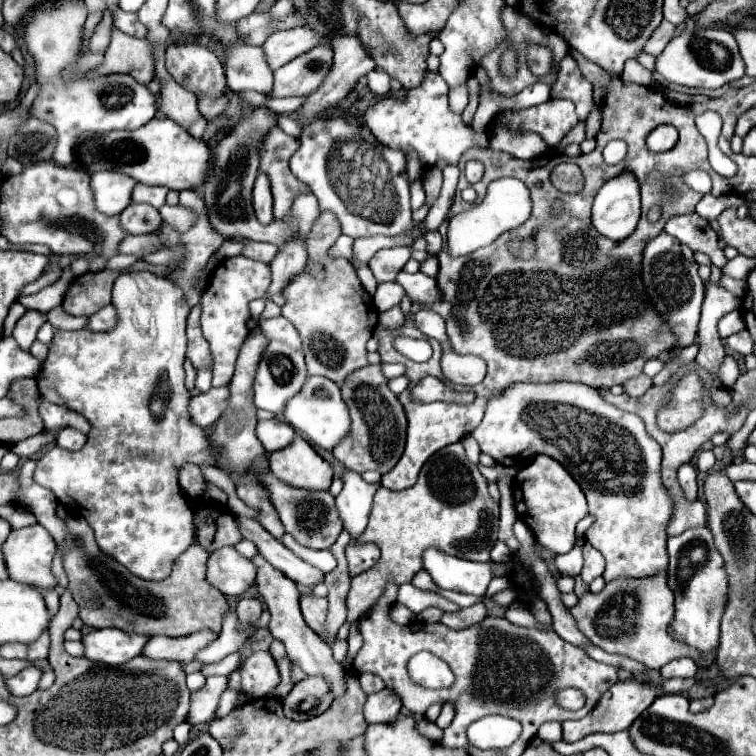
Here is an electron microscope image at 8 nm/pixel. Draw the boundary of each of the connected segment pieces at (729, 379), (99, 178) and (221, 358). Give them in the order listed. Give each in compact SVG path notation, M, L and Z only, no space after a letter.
M726 357L724 359L724 363L722 363L722 367L720 367L720 379L722 379L722 383L730 389L732 385L734 385L734 381L738 379L738 363L734 361L734 357Z
M110 171L94 173L92 189L94 189L98 211L106 215L122 213L122 209L126 209L132 201L130 193L134 185L136 181L132 177L126 177L124 173L110 173Z
M244 255L230 257L214 269L210 283L202 295L202 317L200 317L202 333L210 343L212 351L212 371L214 371L212 387L224 387L230 383L238 351L244 339L248 337L248 325L246 325L250 319L248 303L264 298L271 280L268 264L248 259Z

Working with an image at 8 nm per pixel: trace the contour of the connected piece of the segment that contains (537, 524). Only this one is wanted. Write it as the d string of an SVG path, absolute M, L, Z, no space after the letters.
M536 455L532 463L516 473L512 479L512 495L518 519L534 533L536 541L552 553L568 553L576 543L576 523L588 515L586 495L570 473L552 457Z

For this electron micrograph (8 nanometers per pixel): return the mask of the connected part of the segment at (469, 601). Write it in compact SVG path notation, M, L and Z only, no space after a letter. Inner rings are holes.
M438 589L436 593L458 604L461 608L470 607L478 602L483 601L485 598L485 597L478 597L475 595L456 593L453 591L443 589Z

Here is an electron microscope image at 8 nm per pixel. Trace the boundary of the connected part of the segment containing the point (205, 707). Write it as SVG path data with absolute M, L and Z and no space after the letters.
M208 677L204 689L192 693L192 703L190 703L190 713L188 713L188 723L198 725L198 723L212 723L216 717L218 701L224 689L228 687L228 677Z

